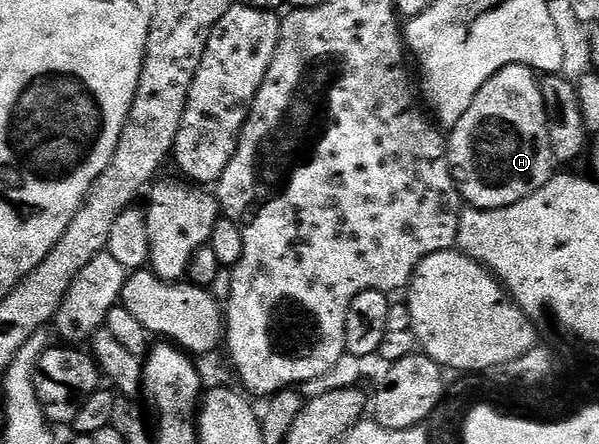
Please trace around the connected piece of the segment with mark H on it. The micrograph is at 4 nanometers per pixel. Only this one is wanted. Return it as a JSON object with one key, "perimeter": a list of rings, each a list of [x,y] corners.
{"perimeter":[[[513,64],[497,72],[480,89],[476,98],[472,98],[472,106],[468,106],[464,118],[449,129],[446,157],[450,163],[450,177],[463,201],[471,208],[496,210],[512,206],[545,186],[555,175],[556,161],[550,149],[550,119],[546,113],[542,85],[534,69]]]}

